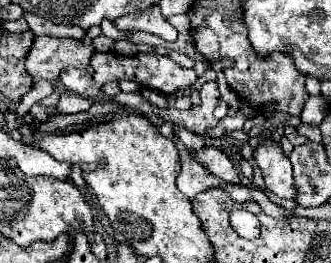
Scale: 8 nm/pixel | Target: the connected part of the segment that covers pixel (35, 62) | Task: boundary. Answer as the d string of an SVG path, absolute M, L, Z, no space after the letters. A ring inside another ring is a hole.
M35 37L31 53L25 57L27 73L33 83L37 81L57 81L59 73L69 67L87 67L91 55L95 53L93 45L83 45L75 39L57 39L57 37Z

